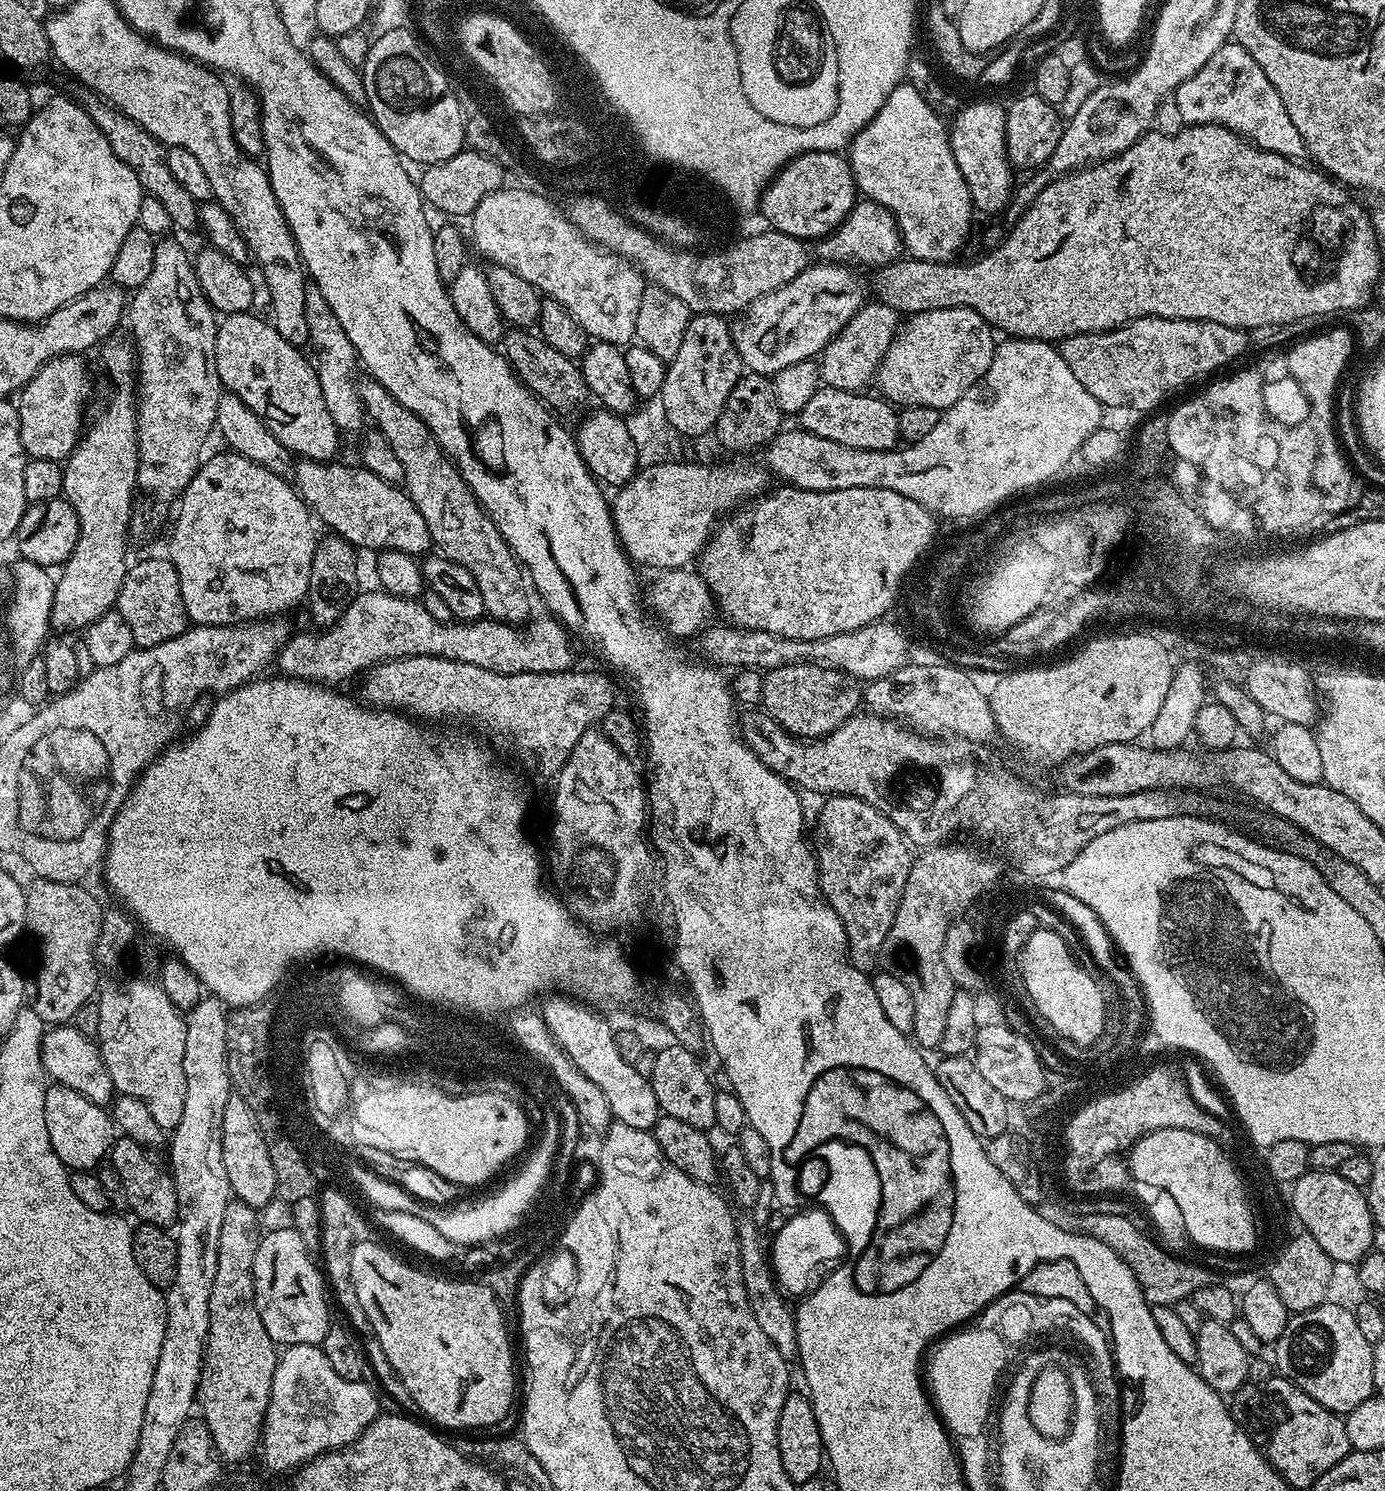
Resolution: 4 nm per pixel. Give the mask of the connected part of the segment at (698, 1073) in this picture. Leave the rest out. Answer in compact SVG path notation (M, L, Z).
M672 1042L669 1045L669 1048L656 1052L654 1074L650 1078L654 1098L658 1098L661 1113L670 1118L678 1118L703 1132L717 1127L714 1114L717 1091L706 1078L703 1059L697 1053L684 1049L680 1044Z

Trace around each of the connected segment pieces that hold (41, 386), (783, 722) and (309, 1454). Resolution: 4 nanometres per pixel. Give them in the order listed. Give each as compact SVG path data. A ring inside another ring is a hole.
M76 354L55 356L53 360L41 366L38 374L34 374L34 378L30 378L30 382L18 393L16 409L20 419L22 446L31 459L46 458L63 462L80 443L84 383L88 380L88 372L80 360L83 359Z
M791 664L772 668L763 673L763 677L763 707L792 736L819 740L838 730L838 726L842 726L861 709L861 681L836 668L817 664Z
M290 1344L279 1353L258 1456L272 1472L291 1473L315 1456L352 1444L381 1411L371 1383L347 1380L326 1362L319 1344Z

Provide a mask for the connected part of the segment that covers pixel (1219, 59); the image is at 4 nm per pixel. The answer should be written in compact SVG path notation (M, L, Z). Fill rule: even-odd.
M1238 43L1223 44L1202 70L1180 84L1174 93L1175 100L1185 125L1220 124L1267 152L1277 152L1292 160L1305 155L1302 134L1298 134L1290 114L1286 114L1282 94L1274 90L1262 66Z

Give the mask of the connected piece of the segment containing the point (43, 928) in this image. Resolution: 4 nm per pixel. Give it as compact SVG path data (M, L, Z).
M53 880L35 881L33 888L26 892L26 918L24 927L27 935L32 935L36 943L36 977L30 980L30 1008L42 1018L45 1025L64 1026L84 1008L88 999L95 997L98 992L96 972L98 965L95 954L96 939L99 936L100 923L103 920L102 904L96 901L92 892L87 892L83 883L67 884Z

